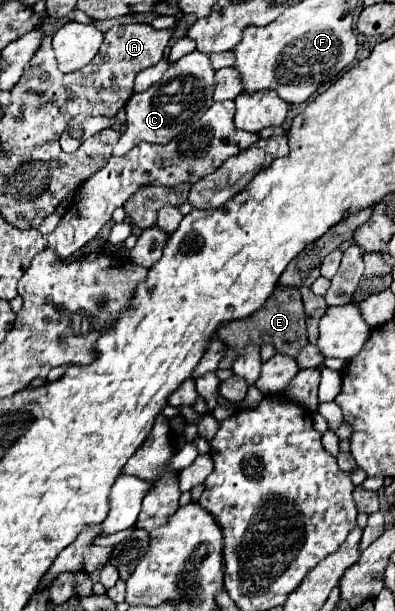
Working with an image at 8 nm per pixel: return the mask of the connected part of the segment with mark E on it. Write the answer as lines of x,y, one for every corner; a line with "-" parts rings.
277,285
273,295
267,299
267,303
253,315
237,321
227,321
217,329
217,339
225,341
227,347
233,347
237,353
247,345
265,345
273,343
277,353
295,357
299,349
307,343
307,333
305,333
305,311
303,311
303,301
299,295
297,287
281,287

